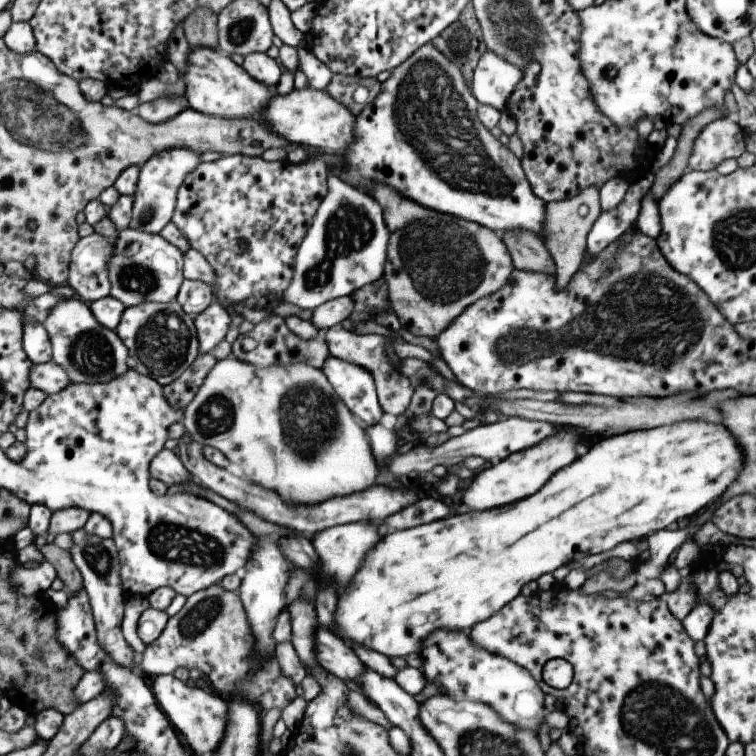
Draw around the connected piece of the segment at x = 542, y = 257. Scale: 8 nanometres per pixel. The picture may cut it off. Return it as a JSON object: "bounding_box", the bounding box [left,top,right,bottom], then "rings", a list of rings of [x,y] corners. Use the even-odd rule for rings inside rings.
{"bounding_box":[498,231,554,275],"rings":[[[503,231],[498,233],[507,248],[514,269],[529,273],[553,275],[554,261],[541,238],[526,231]]]}

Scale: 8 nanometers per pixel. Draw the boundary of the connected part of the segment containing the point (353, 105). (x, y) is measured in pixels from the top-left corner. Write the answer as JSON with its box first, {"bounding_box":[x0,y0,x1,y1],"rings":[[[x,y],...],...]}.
{"bounding_box":[323,74,380,116],"rings":[[[335,74],[323,91],[356,116],[365,106],[365,104],[357,104],[352,98],[353,92],[358,86],[367,89],[369,93],[367,101],[371,101],[379,93],[380,83],[375,77],[349,77],[343,74]]]}

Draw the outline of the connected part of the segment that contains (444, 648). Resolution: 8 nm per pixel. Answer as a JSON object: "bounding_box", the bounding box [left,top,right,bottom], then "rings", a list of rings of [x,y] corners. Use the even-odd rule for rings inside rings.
{"bounding_box":[417,629,545,734],"rings":[[[439,629],[439,632],[432,633],[420,647],[417,654],[422,659],[422,665],[419,668],[421,675],[426,683],[437,685],[441,694],[448,695],[452,700],[476,701],[485,704],[489,710],[498,715],[500,721],[514,725],[518,729],[530,729],[536,734],[539,722],[544,718],[543,701],[545,696],[537,687],[537,684],[530,678],[529,672],[520,668],[517,664],[512,664],[500,658],[499,656],[489,654],[480,647],[475,647],[466,636],[467,632],[450,632],[445,629]]]}

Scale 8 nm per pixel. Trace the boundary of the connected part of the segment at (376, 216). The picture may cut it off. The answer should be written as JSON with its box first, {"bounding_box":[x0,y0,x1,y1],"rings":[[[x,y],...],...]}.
{"bounding_box":[281,170,390,311],"rings":[[[332,170],[328,172],[327,193],[321,200],[303,242],[292,263],[292,278],[281,301],[313,311],[325,302],[351,296],[361,286],[379,279],[390,238],[381,208],[367,192],[352,187]]]}

